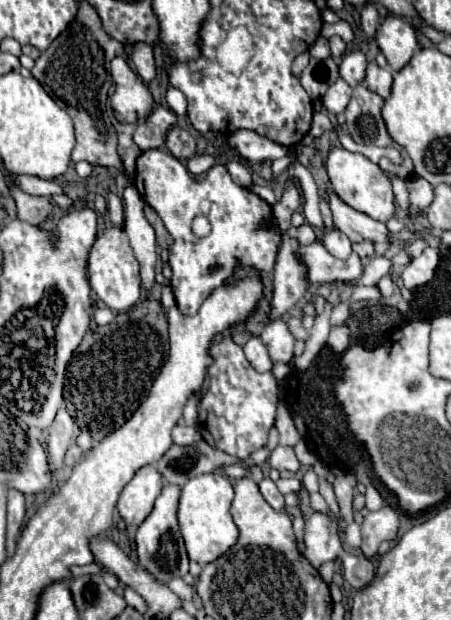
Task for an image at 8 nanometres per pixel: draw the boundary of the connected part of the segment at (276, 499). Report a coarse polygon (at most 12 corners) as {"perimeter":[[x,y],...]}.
{"perimeter":[[271,478],[259,482],[263,498],[271,508],[283,510],[283,494]]}

